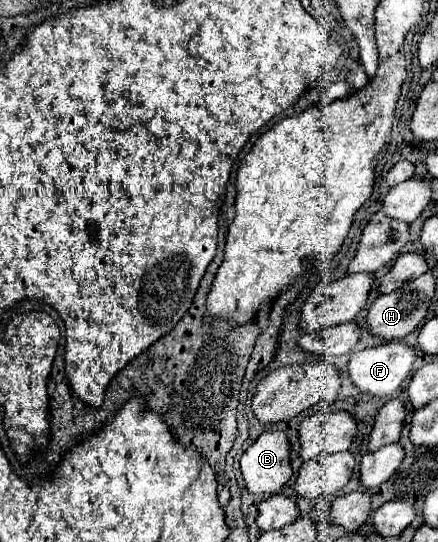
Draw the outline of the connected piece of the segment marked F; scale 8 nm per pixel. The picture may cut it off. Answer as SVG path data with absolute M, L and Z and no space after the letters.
M393 340L393 342L385 342L381 346L367 348L367 350L353 354L349 360L347 372L349 372L351 382L359 388L359 392L367 392L371 396L381 398L381 396L393 396L393 392L401 388L403 380L407 380L413 368L413 362L415 362L415 350L407 346L405 342Z

